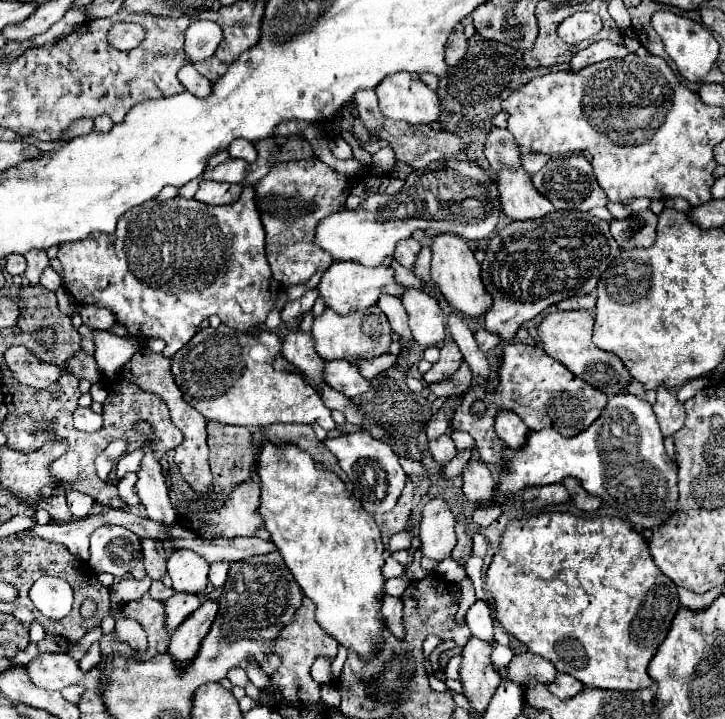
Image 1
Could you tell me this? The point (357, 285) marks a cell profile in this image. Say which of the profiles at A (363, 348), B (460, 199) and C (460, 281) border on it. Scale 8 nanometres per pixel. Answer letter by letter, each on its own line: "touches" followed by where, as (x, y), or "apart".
A: touches (349, 312)
B: touches (358, 263)
C: apart

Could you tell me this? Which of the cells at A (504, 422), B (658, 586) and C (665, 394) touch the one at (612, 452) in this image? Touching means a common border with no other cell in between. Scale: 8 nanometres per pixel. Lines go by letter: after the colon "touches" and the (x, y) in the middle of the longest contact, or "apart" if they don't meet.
A: touches (523, 443)
B: touches (632, 525)
C: touches (657, 421)

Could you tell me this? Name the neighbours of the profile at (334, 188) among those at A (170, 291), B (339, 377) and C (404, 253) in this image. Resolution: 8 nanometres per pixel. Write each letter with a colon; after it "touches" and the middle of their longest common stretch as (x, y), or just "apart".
A: touches (264, 239)
B: apart
C: apart

